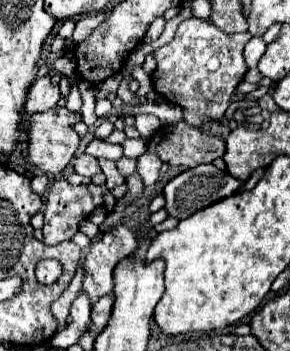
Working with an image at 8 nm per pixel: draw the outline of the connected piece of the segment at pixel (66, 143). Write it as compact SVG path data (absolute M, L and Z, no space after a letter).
M54 107L50 111L44 111L42 115L28 117L24 121L26 133L28 133L28 147L26 147L24 155L22 155L24 163L30 165L30 167L36 167L42 173L52 173L52 175L60 173L70 163L70 159L74 157L74 153L78 149L80 137L72 127L78 121L82 121L82 115L72 113L66 107Z

